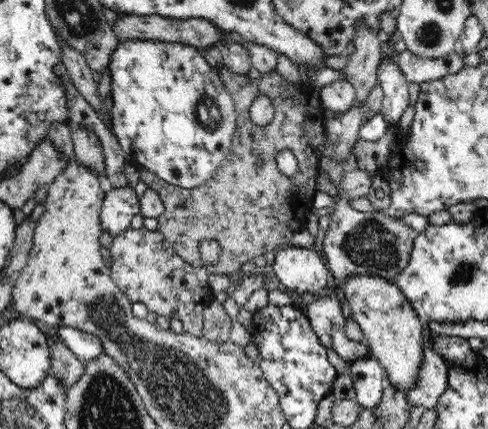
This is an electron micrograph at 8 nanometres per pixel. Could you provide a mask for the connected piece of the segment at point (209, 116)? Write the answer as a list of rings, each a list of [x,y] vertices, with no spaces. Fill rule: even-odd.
[[[123,40],[112,52],[109,70],[112,78],[111,100],[113,105],[110,111],[111,120],[113,121],[112,130],[128,161],[146,167],[146,169],[149,169],[158,178],[182,189],[195,189],[206,183],[206,181],[209,181],[214,176],[214,173],[217,173],[217,169],[221,167],[222,162],[226,159],[226,152],[230,149],[233,135],[237,128],[235,105],[231,93],[226,89],[226,86],[220,79],[217,68],[208,64],[208,61],[202,56],[201,51],[194,46],[180,42]]]

